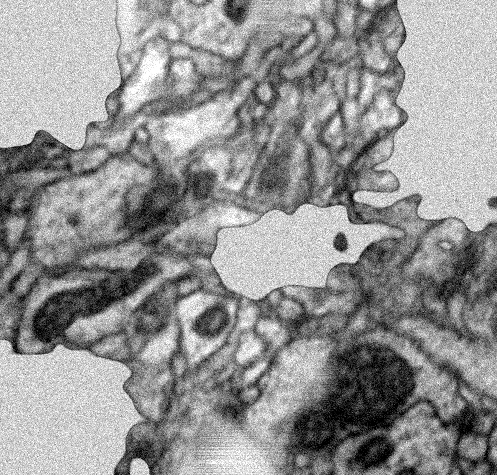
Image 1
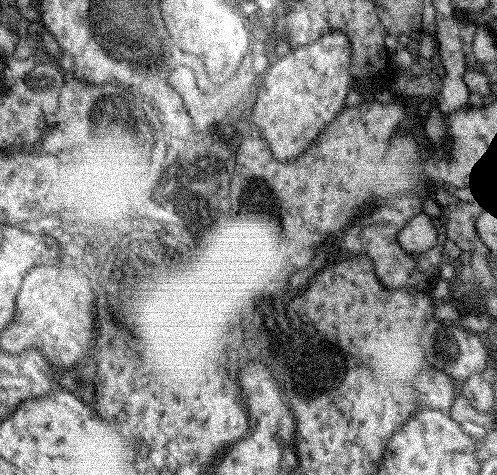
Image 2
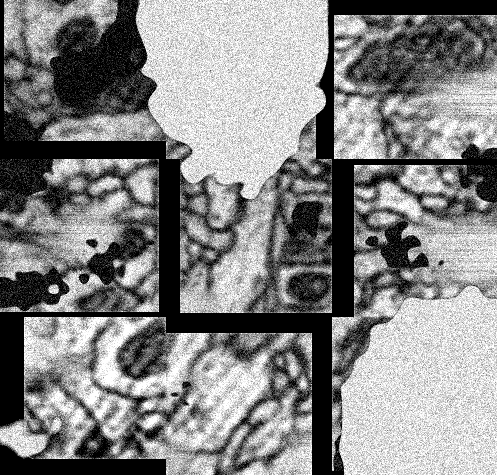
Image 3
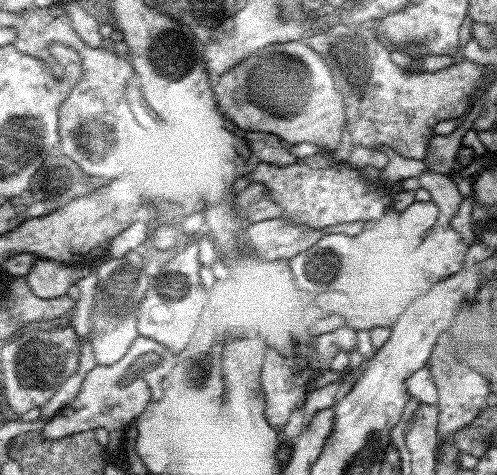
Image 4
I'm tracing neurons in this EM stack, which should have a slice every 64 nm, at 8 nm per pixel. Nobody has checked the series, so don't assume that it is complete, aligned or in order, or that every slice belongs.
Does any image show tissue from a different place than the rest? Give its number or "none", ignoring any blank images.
2

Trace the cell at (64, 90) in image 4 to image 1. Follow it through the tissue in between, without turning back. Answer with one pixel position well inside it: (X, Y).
(368, 463)

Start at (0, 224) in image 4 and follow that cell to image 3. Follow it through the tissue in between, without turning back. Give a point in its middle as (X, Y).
(44, 79)

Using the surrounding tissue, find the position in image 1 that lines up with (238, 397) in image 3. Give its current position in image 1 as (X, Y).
(102, 187)

